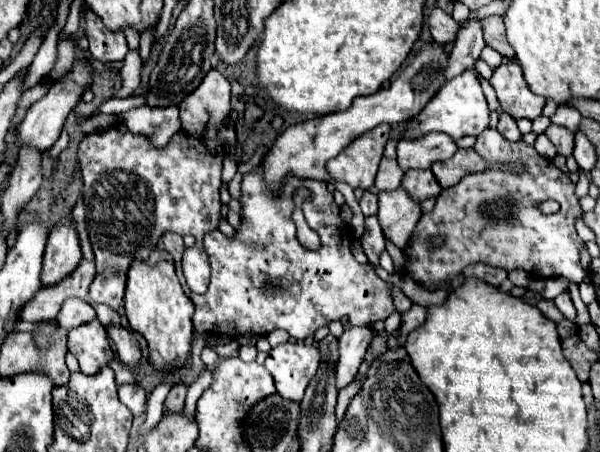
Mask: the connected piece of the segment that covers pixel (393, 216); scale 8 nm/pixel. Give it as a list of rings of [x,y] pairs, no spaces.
[[[399,186],[397,190],[379,192],[377,218],[383,234],[393,244],[403,248],[421,218],[421,204],[415,202],[403,186]]]

